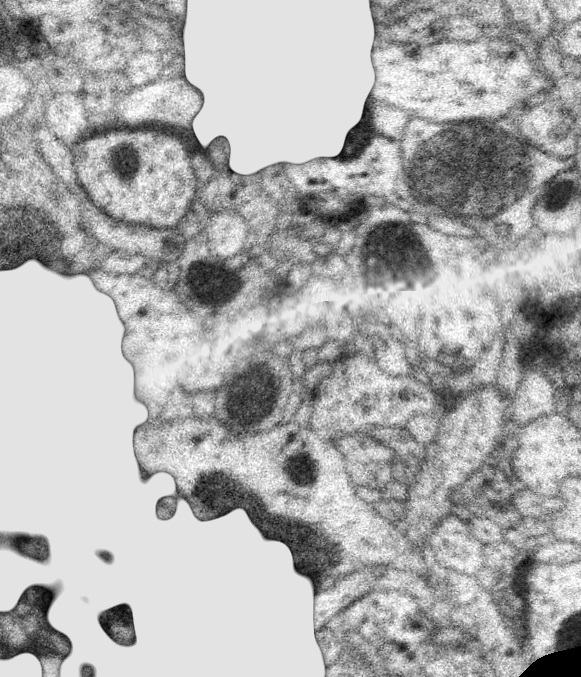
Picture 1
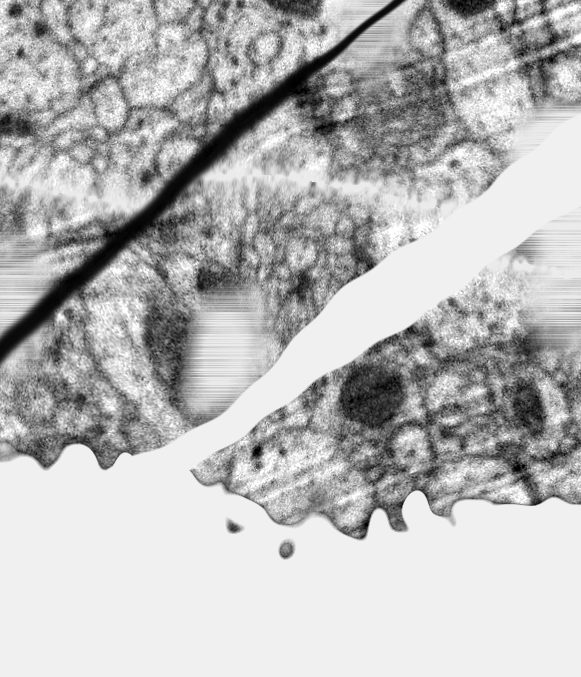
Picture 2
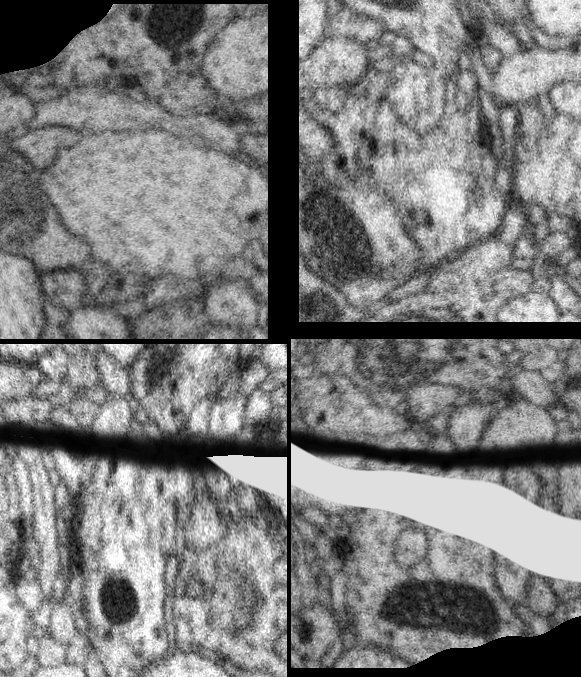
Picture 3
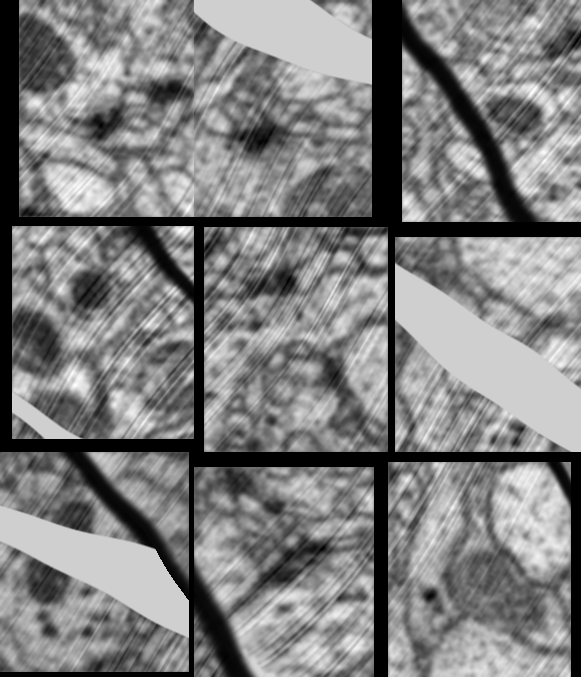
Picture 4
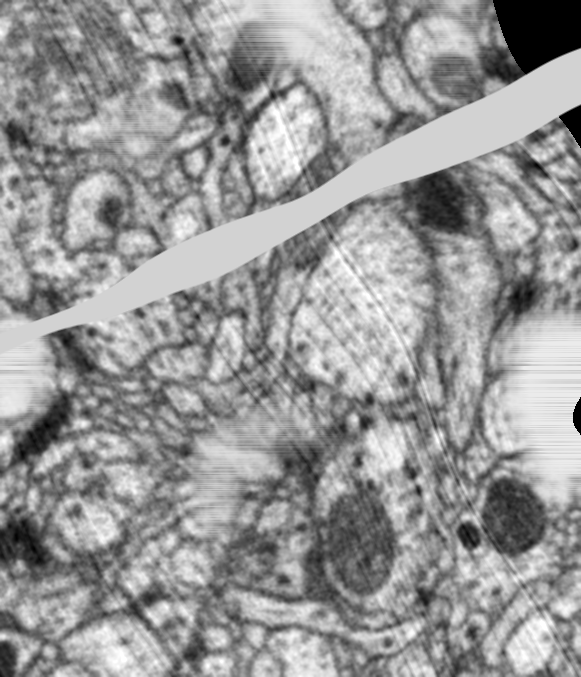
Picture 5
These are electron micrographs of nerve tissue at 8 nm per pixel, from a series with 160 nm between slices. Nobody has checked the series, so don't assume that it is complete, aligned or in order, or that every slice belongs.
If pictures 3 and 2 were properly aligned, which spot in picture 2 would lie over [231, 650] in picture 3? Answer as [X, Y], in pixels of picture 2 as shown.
[421, 79]

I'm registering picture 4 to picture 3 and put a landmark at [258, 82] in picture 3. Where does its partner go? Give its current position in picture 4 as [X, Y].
[406, 422]

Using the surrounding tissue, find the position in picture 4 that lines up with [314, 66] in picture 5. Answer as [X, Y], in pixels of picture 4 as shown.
[476, 468]

